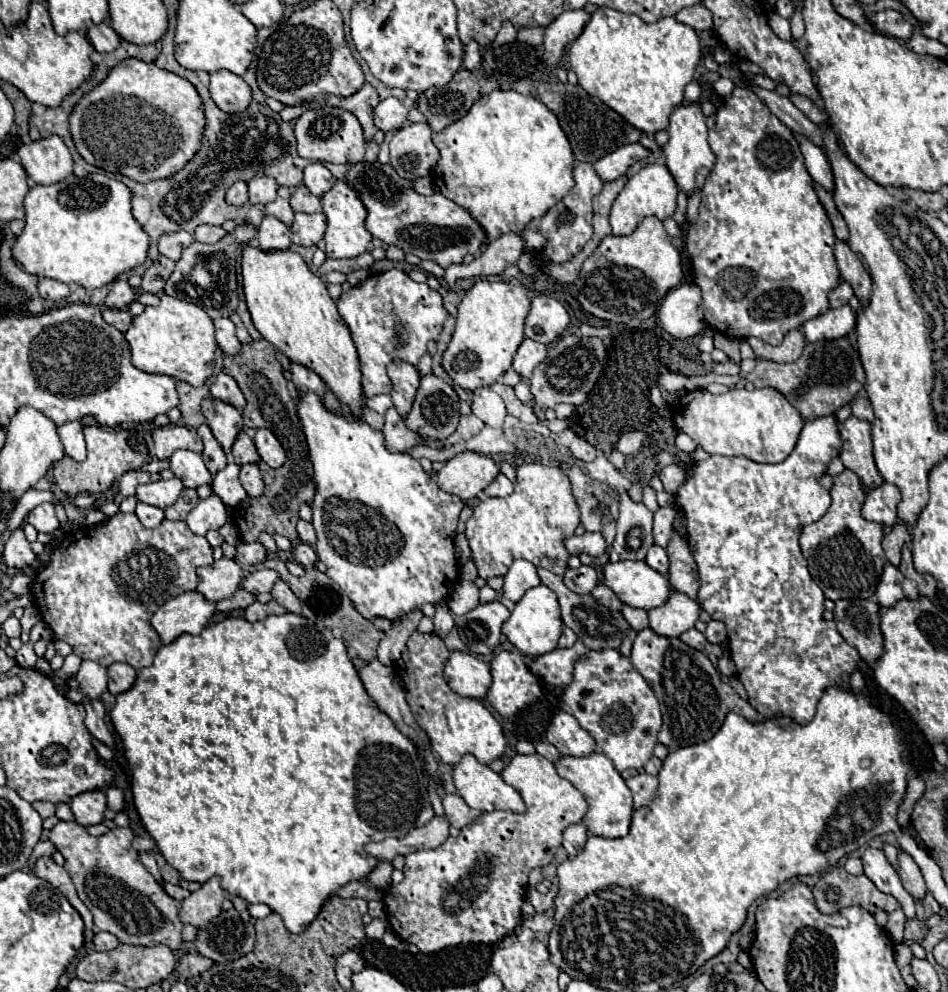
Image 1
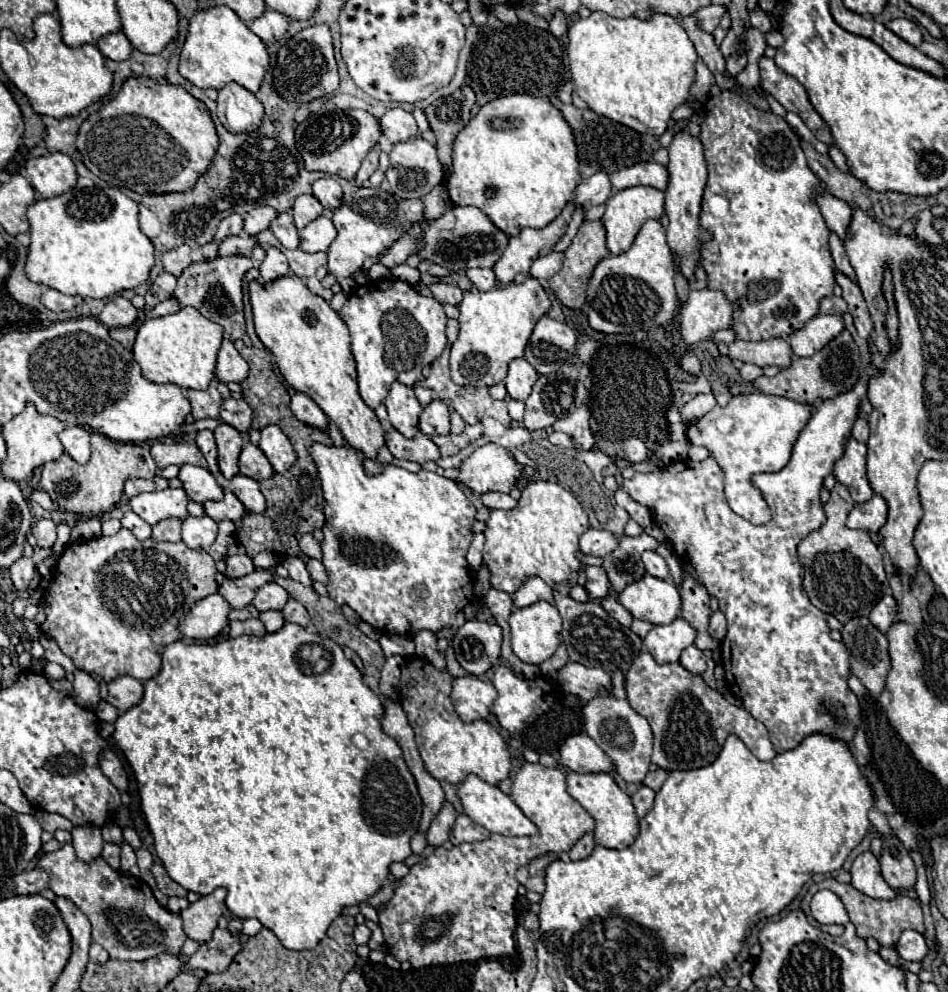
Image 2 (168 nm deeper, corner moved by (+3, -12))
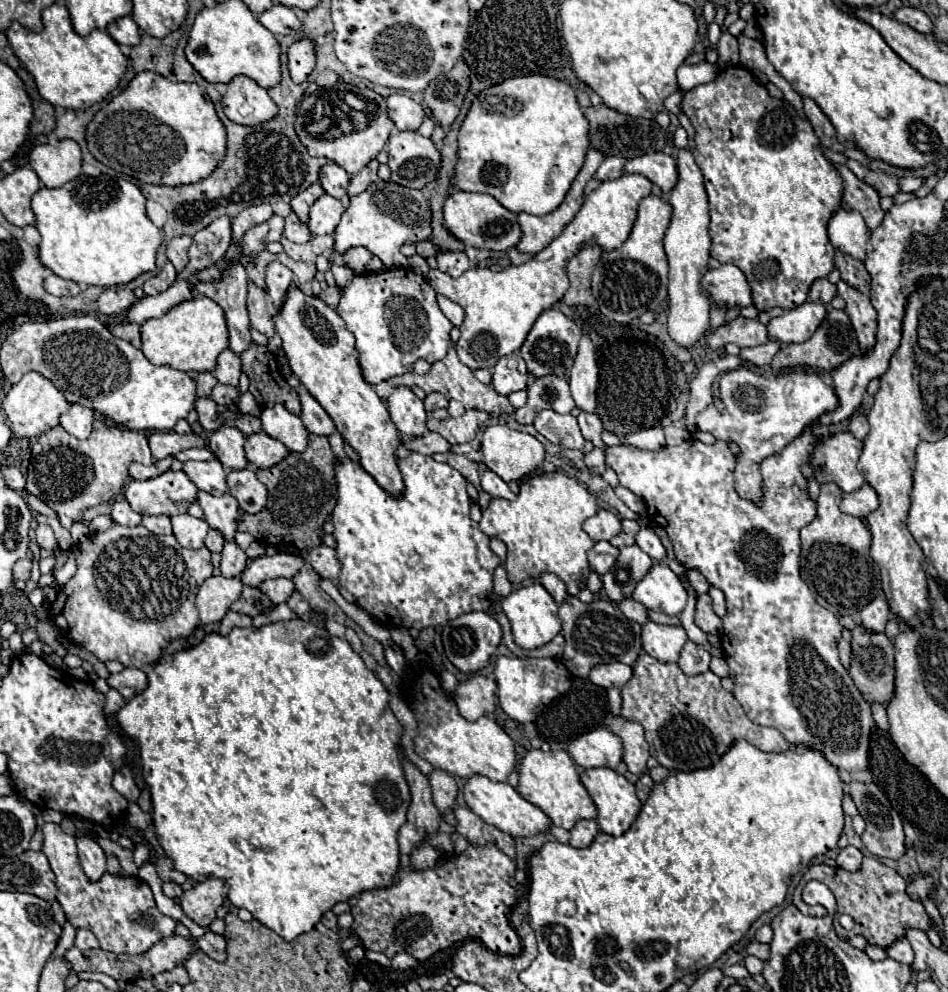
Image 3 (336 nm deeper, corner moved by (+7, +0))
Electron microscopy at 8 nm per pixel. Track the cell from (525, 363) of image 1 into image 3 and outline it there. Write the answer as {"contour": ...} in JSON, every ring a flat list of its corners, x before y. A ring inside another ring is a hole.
{"contour":[[513,353,509,357,501,357,497,365,493,367,493,389,499,395,509,395,513,391,521,391,527,387,529,371,525,367,525,361,519,353]]}

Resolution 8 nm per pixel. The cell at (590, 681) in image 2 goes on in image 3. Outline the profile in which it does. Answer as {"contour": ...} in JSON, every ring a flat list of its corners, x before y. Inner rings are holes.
{"contour":[[613,661,613,663,601,663,601,665,595,665,589,673,589,681,607,689,607,687,623,687,631,677,631,667,625,665,625,663,619,663,619,661]]}

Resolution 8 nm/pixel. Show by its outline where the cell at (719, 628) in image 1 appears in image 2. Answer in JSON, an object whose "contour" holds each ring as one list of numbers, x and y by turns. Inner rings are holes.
{"contour":[[715,611,711,617,711,623,709,623,709,635,715,639,723,639,725,633,727,633,727,621,721,611]]}

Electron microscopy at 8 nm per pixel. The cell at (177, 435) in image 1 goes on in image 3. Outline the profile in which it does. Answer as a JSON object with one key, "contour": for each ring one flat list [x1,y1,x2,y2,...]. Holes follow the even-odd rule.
{"contour":[[155,431,149,435,149,447,155,459,163,459,169,455,175,455,183,449,205,449,205,441,195,435,195,433,187,433,187,435,177,435,175,431]]}

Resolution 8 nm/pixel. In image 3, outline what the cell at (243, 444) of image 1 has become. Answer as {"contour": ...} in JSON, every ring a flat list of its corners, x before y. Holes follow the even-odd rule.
{"contour":[[259,431,247,437,245,441,245,457,249,463,253,463,257,469,269,469,277,465,289,451,283,443,267,437,267,433]]}

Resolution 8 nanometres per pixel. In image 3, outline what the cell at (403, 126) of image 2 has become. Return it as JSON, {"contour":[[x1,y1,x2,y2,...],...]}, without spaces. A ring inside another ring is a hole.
{"contour":[[395,93,387,97,387,115,391,117,391,121,395,123,395,127,399,131,417,131,419,125,423,123,425,111,421,105,417,105,413,99,409,99,407,95]]}

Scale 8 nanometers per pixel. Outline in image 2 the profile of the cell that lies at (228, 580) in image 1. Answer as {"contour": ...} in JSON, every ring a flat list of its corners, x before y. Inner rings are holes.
{"contour":[[257,569,251,575,245,575,241,579,225,577,219,593,227,599,227,603,233,609,243,609,253,601,257,589,263,587,265,583,273,581,273,579,275,579,275,573,269,571,269,569]]}

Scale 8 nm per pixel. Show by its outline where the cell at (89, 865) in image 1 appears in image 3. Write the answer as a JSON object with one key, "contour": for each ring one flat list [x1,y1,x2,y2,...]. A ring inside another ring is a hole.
{"contour":[[45,823,43,825,43,853,49,859,49,865,57,877,57,901,61,903,65,915,73,921,73,925,89,929,101,943,101,949,111,953,145,953,157,941,171,937,177,921,163,915,153,899,151,887,139,877,125,875,103,875,99,881,91,883,81,869,77,859,77,847,73,845,75,837,65,835,59,825]]}

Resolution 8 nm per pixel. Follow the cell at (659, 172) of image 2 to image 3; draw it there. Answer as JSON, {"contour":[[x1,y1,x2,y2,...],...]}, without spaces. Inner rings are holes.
{"contour":[[651,153,651,155,641,155,635,159,629,159,623,167,625,173,639,173,645,175,649,181,659,185,663,193,667,195,673,185,677,183,677,163,675,157,665,155,665,153]]}

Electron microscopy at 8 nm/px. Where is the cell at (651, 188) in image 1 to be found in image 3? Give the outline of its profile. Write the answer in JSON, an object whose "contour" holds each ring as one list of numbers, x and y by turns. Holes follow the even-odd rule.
{"contour":[[623,175,623,177,615,179,615,181,603,181,585,199,581,211,563,229,563,233,549,247,545,247,541,253,537,253,531,261,527,261,523,265,511,265,511,267,505,267,503,271,497,271,497,273,491,271,491,269,487,269,487,267,475,267,475,269,465,271,457,279,447,277,445,273,441,273,437,269,429,271,427,281,433,285,435,293,445,295,447,299,451,299,457,305,461,305,463,311,465,311,465,321,459,327,461,329,461,337,459,337,459,341,455,345,459,361,463,365,467,365,471,371,475,371,475,369,491,369,499,361,499,357,515,353,523,345,523,341,525,341,531,325,535,323,535,319,545,309,549,309,553,303,557,303,565,295,565,291,569,289,569,279,567,279,567,273,565,273,565,265,573,257,573,253,577,253,579,247,593,245,593,243,601,245,605,251,613,251,613,249,621,247,625,243,625,239,629,237,629,233,631,233,633,221,637,217,637,205,639,205,639,201,643,197,651,195,651,189,653,189,653,183,647,177,643,177,643,175]]}

